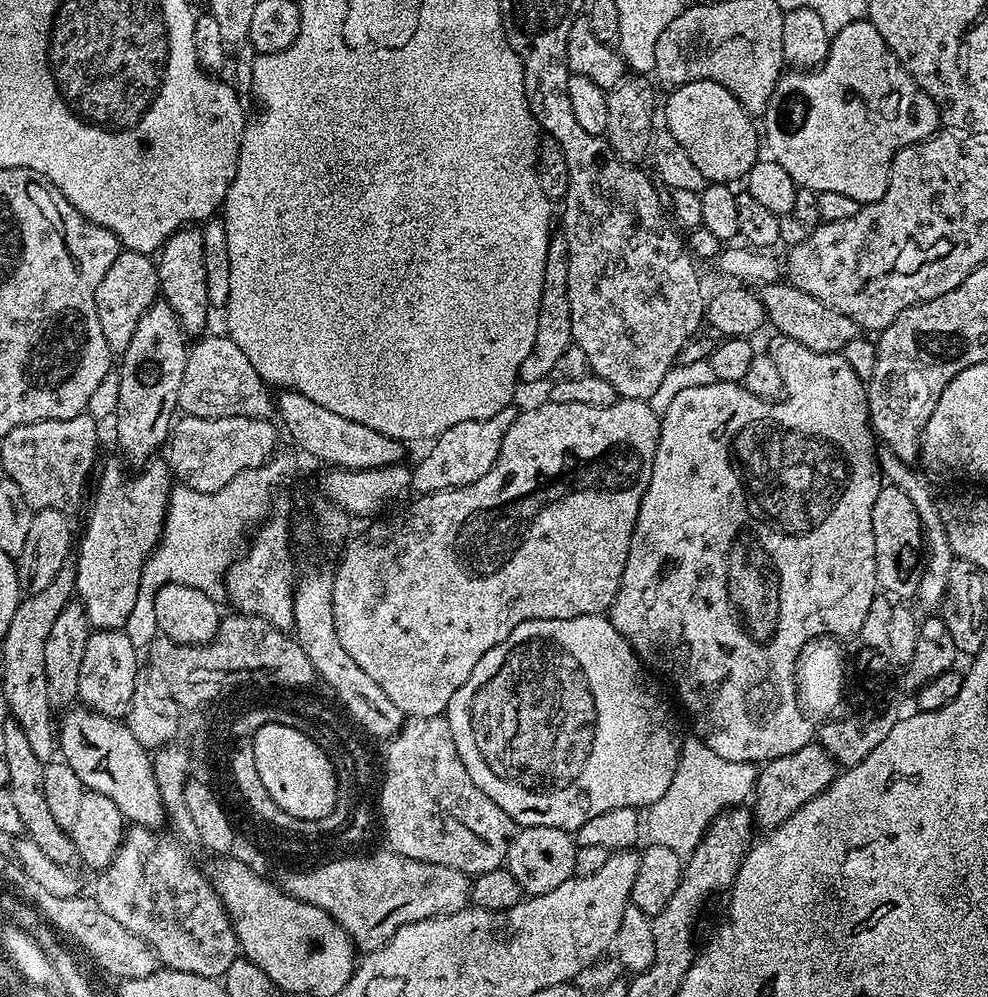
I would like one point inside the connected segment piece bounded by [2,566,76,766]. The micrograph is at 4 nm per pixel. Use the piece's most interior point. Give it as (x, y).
(25, 687)

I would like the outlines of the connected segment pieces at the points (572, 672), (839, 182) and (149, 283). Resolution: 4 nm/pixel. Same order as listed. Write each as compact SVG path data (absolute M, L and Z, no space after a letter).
M607 615L579 616L578 618L562 618L561 620L527 620L518 626L494 650L486 650L478 666L458 686L454 698L450 698L446 713L450 722L450 734L454 734L454 746L462 758L462 766L466 766L466 774L474 778L474 786L485 792L517 826L532 828L561 828L564 834L575 833L590 818L598 818L598 814L606 814L606 810L619 808L647 809L648 805L658 802L662 794L670 786L670 778L674 778L674 770L680 757L681 737L676 737L676 728L672 725L672 716L654 685L648 684L649 673L636 651L618 634Z
M862 19L855 20L850 26L846 26L841 32L835 33L831 37L828 45L828 56L824 59L823 64L811 70L788 70L781 75L778 86L774 90L768 108L762 117L762 123L764 123L764 128L762 124L763 135L764 132L768 135L766 148L772 151L769 152L771 159L778 161L782 170L786 170L786 174L790 174L790 178L794 178L794 182L798 186L810 188L815 193L835 190L838 194L847 194L849 198L854 198L863 206L878 202L878 198L882 198L882 194L886 194L888 174L892 170L894 157L906 146L917 144L919 140L928 139L933 132L941 127L942 121L938 105L916 85L915 78L900 65L900 60L888 49L882 34L878 34L876 27L868 23L867 19Z
M120 251L118 258L114 258L114 266L106 270L106 278L102 278L96 291L98 323L101 324L102 334L106 334L106 342L114 354L123 354L126 346L130 346L134 330L138 330L138 324L160 295L157 261L143 252Z

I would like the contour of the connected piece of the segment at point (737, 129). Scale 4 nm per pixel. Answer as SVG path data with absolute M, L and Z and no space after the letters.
M695 80L694 82L686 82L685 84L677 84L675 87L671 89L672 92L668 96L668 105L664 108L664 120L666 123L667 131L670 131L674 134L674 138L678 138L678 143L684 147L686 150L686 154L690 154L690 158L694 158L694 166L698 166L698 170L702 170L702 174L704 175L705 181L714 183L714 184L728 184L729 182L733 182L732 180L740 180L743 181L745 177L748 175L748 171L752 169L752 167L756 164L758 159L758 153L756 151L759 148L762 148L762 144L756 141L756 132L758 136L758 128L754 125L753 117L748 115L748 112L745 108L736 101L734 98L734 94L730 94L730 90L726 90L722 87L718 82L714 82L713 80Z

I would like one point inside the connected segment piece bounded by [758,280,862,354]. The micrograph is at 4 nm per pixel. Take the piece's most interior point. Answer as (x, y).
(794, 313)

